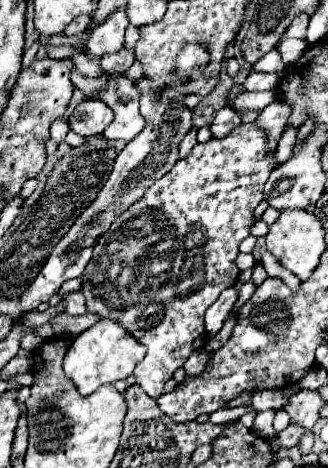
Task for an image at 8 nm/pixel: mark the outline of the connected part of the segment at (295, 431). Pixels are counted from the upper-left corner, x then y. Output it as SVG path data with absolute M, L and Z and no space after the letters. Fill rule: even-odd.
M289 425L285 431L281 431L277 437L279 437L279 441L281 441L281 445L283 447L295 447L297 443L299 443L299 439L301 439L301 435L305 433L303 427L299 427L299 425Z

